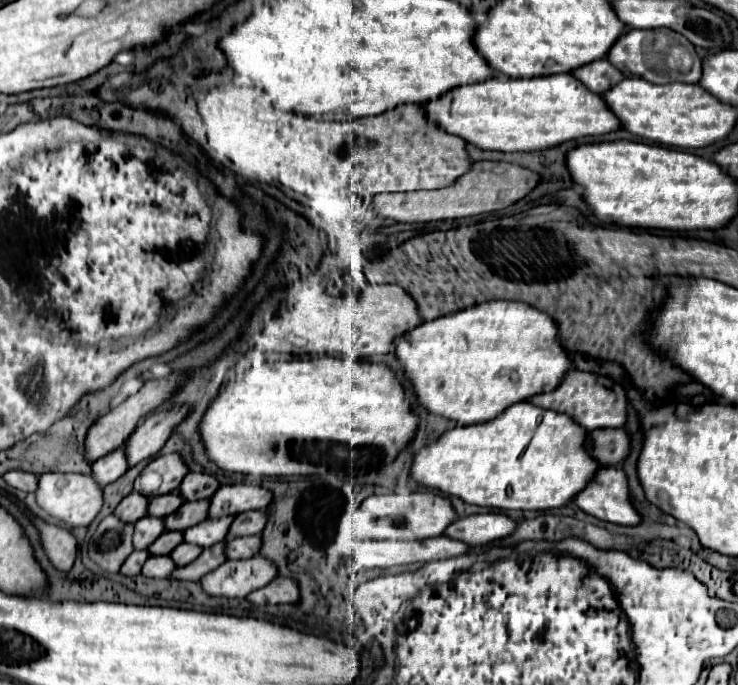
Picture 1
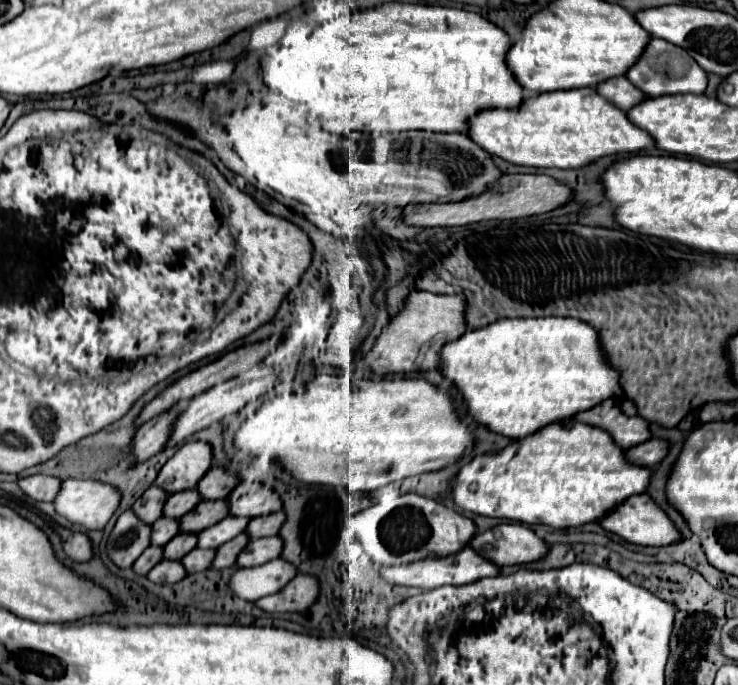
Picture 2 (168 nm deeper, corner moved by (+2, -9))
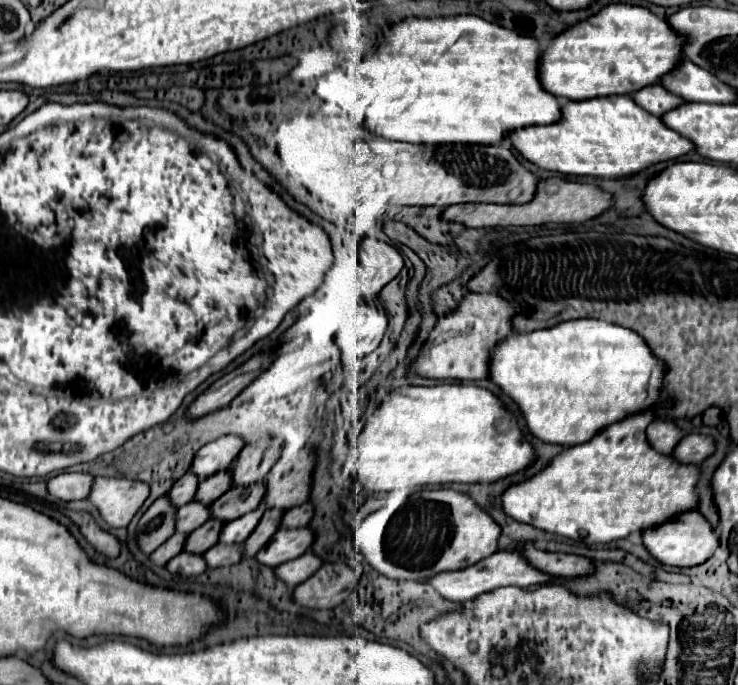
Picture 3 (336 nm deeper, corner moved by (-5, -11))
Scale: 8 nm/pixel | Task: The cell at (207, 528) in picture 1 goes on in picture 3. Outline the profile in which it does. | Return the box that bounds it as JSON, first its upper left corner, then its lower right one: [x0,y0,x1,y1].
[218,508,264,544]

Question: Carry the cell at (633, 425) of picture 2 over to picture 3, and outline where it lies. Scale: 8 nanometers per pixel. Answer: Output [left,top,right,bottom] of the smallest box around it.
[646,418,684,454]

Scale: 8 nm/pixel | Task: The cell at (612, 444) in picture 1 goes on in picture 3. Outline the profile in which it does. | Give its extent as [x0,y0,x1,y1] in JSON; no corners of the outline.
[670,434,714,464]

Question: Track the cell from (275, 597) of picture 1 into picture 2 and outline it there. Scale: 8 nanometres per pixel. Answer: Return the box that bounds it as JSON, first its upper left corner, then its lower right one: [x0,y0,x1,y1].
[255,574,319,612]

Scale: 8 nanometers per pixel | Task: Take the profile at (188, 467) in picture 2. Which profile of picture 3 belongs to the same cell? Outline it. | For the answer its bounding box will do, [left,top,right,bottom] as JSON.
[188,434,242,480]

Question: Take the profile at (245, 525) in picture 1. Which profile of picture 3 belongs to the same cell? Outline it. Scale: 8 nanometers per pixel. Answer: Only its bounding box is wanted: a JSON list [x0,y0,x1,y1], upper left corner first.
[280,502,314,528]

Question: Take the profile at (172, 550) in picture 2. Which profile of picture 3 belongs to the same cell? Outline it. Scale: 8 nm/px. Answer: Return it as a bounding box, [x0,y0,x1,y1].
[184,520,222,554]

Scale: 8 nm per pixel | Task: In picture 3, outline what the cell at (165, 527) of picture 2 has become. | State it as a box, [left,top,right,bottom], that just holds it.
[176,502,208,532]

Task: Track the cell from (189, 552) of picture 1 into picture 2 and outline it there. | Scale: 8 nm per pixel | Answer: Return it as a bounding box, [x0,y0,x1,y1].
[181,548,215,574]

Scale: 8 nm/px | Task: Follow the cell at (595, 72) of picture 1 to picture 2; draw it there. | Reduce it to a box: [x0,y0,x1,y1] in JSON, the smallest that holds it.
[597,76,647,110]

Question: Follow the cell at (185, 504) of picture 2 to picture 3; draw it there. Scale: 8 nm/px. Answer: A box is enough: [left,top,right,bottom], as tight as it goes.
[194,470,230,504]

